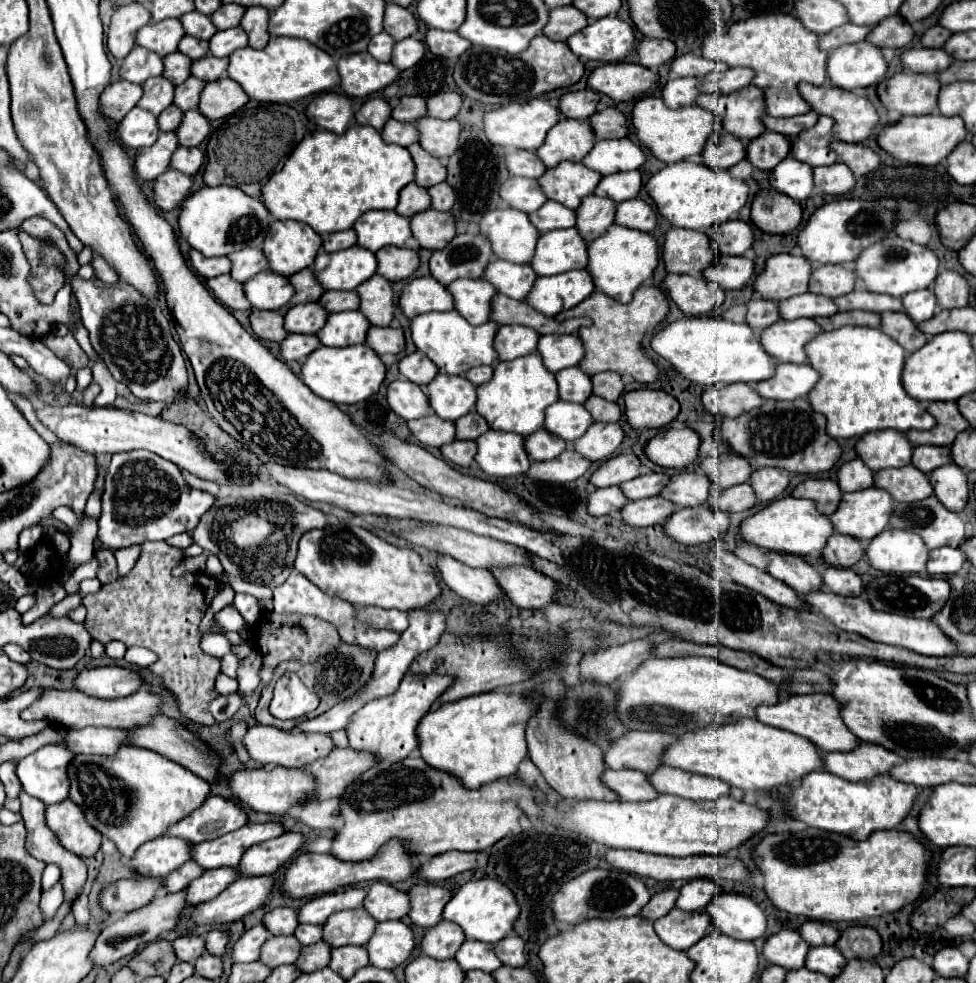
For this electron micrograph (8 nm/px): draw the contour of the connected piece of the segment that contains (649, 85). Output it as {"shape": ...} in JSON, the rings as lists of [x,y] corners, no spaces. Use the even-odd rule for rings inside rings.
{"shape":[[[602,64],[588,76],[588,88],[610,96],[614,102],[644,98],[658,88],[658,74],[640,64]]]}

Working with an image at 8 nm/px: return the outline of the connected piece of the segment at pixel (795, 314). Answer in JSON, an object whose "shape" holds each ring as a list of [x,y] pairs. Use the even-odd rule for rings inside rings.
{"shape":[[[800,294],[788,300],[778,302],[778,312],[782,320],[796,320],[796,318],[816,318],[816,316],[832,316],[838,312],[832,298],[816,296],[816,294]]]}

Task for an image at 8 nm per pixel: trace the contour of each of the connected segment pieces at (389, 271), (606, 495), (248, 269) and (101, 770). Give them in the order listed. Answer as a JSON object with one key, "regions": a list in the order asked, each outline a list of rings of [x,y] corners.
{"regions":[[[[398,246],[380,248],[380,252],[376,252],[376,260],[378,260],[376,274],[384,276],[390,282],[404,280],[418,268],[416,250],[398,248]]],[[[618,486],[612,488],[598,488],[588,494],[588,514],[592,516],[606,516],[612,512],[618,512],[628,500],[624,500],[624,494],[620,494]]],[[[242,248],[238,252],[232,252],[228,260],[232,262],[230,276],[238,282],[244,282],[248,280],[248,276],[254,276],[256,272],[262,272],[268,268],[268,262],[264,260],[260,248]]],[[[124,746],[114,756],[80,754],[70,768],[70,798],[82,808],[86,820],[110,838],[126,858],[132,858],[144,842],[160,838],[170,826],[200,808],[210,794],[206,780],[162,754],[138,746]]]]}

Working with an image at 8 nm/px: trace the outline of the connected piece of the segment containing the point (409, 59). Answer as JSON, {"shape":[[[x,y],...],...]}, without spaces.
{"shape":[[[410,36],[410,38],[404,38],[400,42],[394,44],[394,50],[392,50],[392,64],[398,68],[398,70],[408,70],[412,66],[416,66],[424,56],[424,42]]]}

